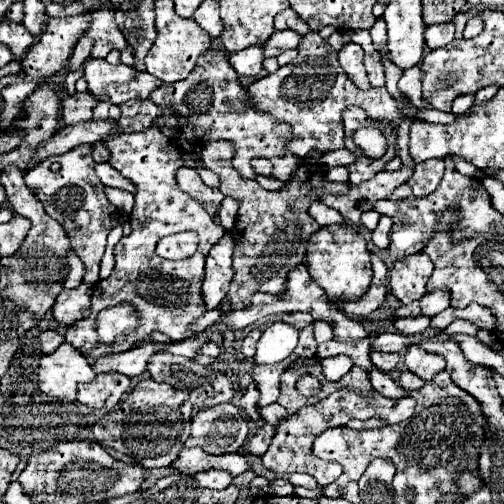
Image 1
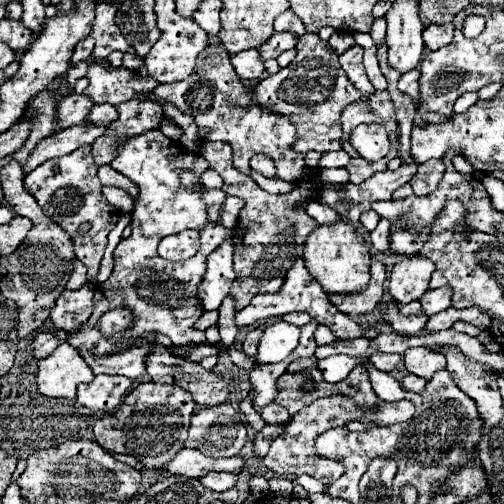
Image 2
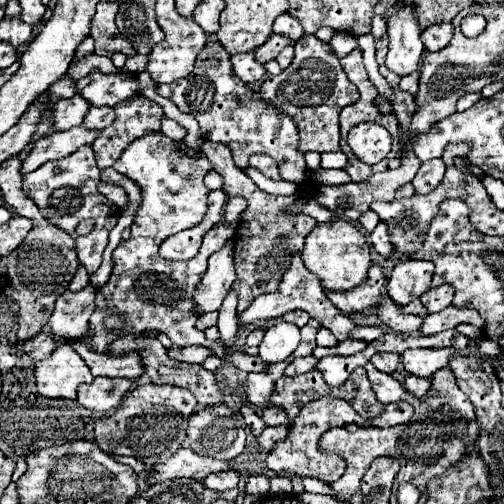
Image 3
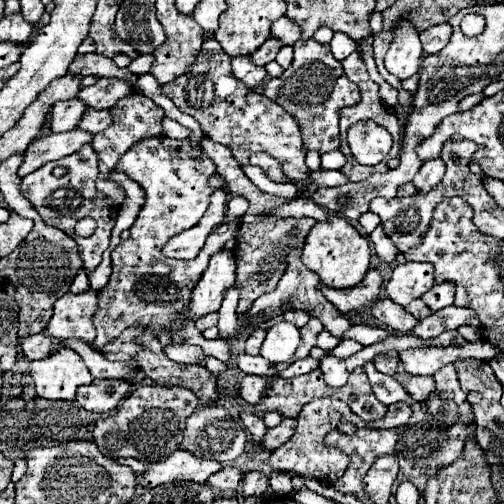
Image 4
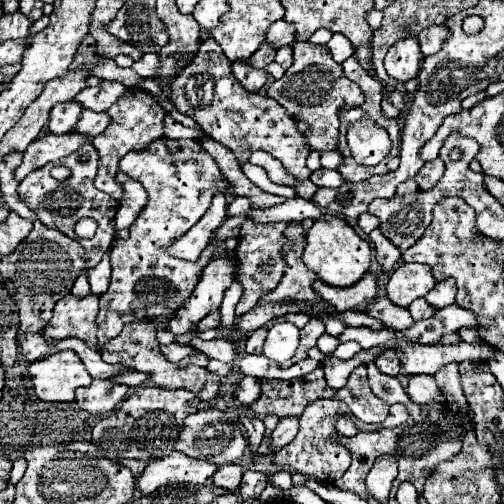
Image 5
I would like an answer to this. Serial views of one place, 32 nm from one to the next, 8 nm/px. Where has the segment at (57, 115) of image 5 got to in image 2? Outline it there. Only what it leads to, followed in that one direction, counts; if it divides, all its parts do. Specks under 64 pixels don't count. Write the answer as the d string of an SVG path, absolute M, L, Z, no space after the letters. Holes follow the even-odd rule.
M82 94L64 96L58 102L58 128L70 128L88 120L88 112L92 110L92 98Z

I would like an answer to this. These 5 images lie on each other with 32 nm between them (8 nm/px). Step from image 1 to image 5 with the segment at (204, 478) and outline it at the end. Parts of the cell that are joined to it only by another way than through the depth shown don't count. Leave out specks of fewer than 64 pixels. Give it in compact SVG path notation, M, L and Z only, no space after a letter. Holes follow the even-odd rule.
M236 464L220 466L220 468L214 472L214 476L212 476L214 486L218 486L218 488L222 488L222 490L230 490L230 492L234 492L234 490L238 488L240 480L242 480L242 468L236 466Z

